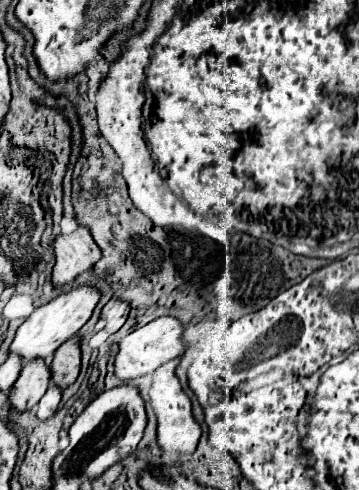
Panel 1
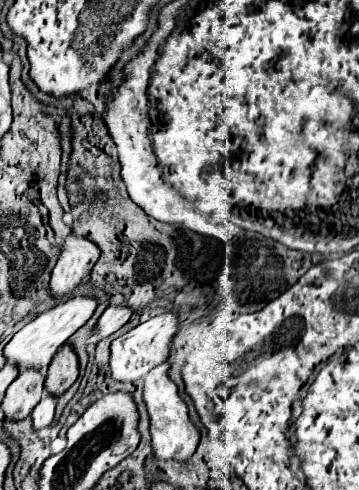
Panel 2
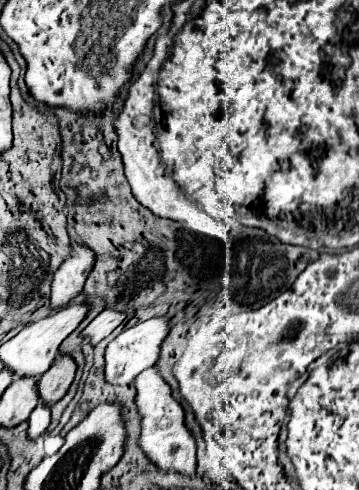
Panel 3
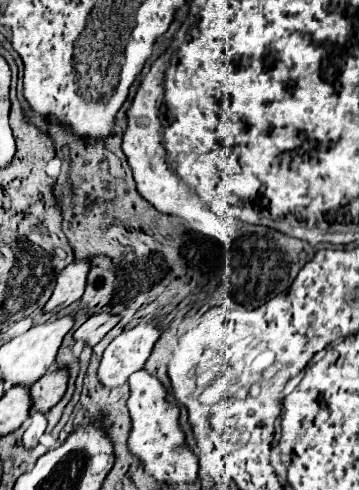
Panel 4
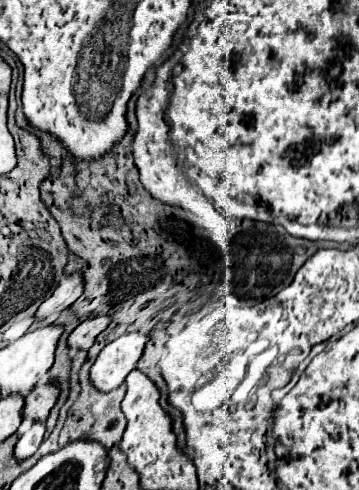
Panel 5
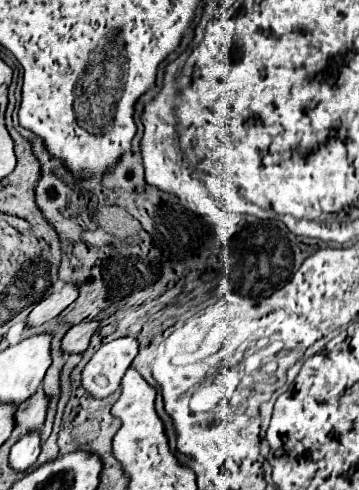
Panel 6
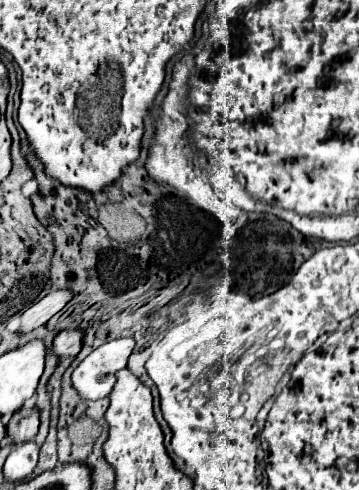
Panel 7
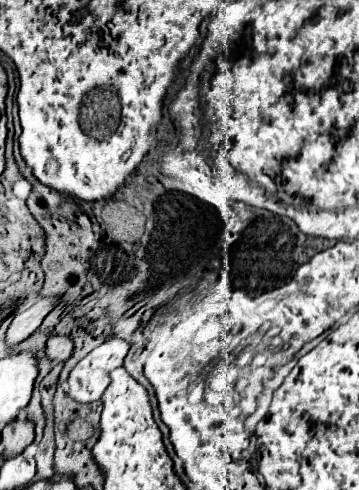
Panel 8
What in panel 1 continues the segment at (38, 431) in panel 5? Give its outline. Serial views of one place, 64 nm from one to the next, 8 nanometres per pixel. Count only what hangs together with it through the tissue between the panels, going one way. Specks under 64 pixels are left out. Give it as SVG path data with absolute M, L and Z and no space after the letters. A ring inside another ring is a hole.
M52 382L52 384L48 386L46 394L42 396L42 400L38 402L38 406L34 408L36 416L40 416L40 420L50 418L50 416L56 412L56 408L58 408L58 404L60 404L60 398L62 398L62 390Z

